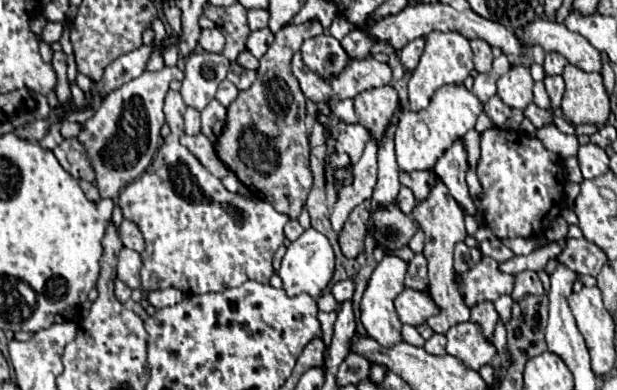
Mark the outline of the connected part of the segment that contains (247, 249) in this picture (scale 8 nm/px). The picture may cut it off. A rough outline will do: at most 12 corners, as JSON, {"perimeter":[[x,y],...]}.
{"perimeter":[[168,141],[118,199],[142,291],[268,283],[288,217]]}

